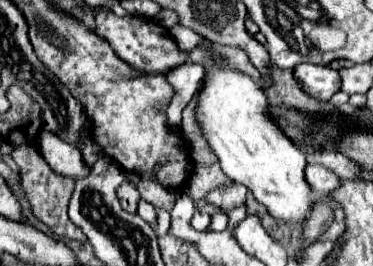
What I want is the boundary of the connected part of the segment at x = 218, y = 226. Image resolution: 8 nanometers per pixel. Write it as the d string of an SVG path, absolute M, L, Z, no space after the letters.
M218 212L211 217L210 227L208 227L207 231L221 232L227 228L228 223L228 215L223 212Z

